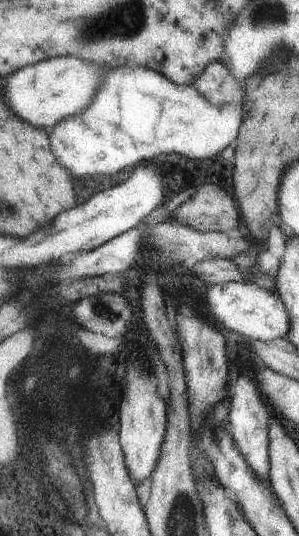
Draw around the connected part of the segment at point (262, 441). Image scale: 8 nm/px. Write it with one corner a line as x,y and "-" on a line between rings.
248,373
238,375
236,383
232,386
232,395
227,406
230,409
228,419
228,426
234,441
237,443
238,449
244,455
249,465
253,467
254,473
258,473
258,477
262,477
262,481
270,482
270,455
268,455
269,427
272,423
270,413
266,409
266,405
262,403
260,395
258,395
258,383
254,383

